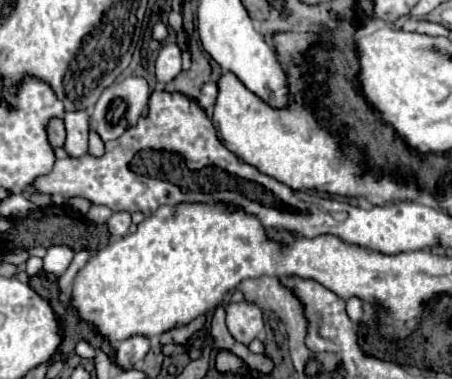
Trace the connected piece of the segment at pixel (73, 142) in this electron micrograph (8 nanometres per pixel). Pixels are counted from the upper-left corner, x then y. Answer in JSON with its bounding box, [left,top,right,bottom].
[65,111,89,157]

